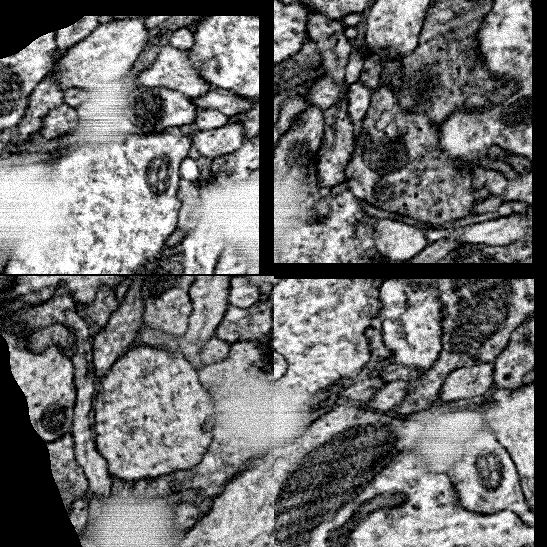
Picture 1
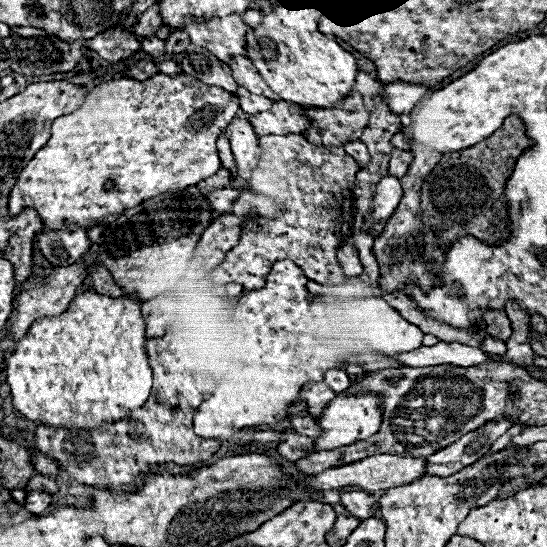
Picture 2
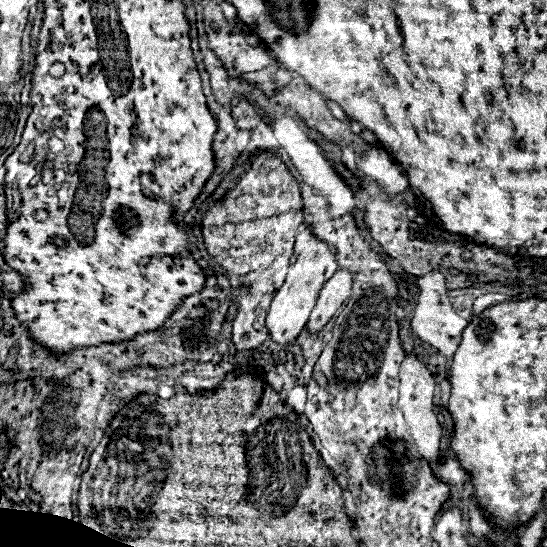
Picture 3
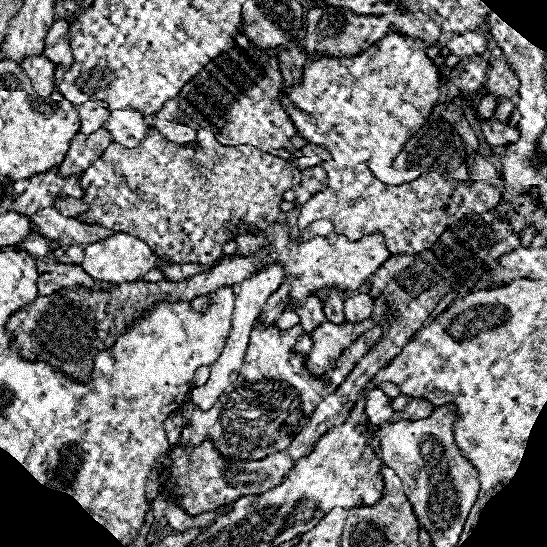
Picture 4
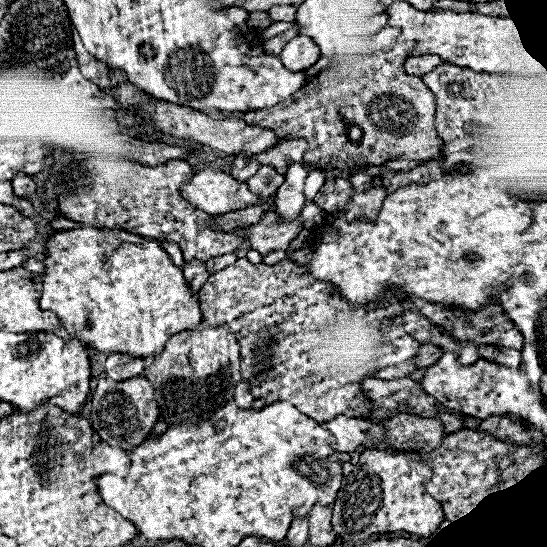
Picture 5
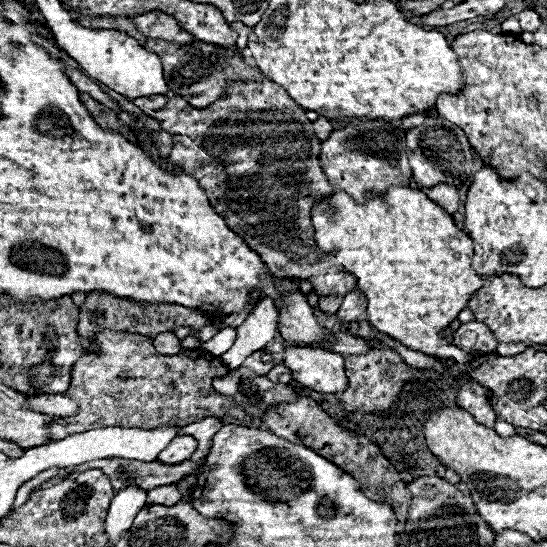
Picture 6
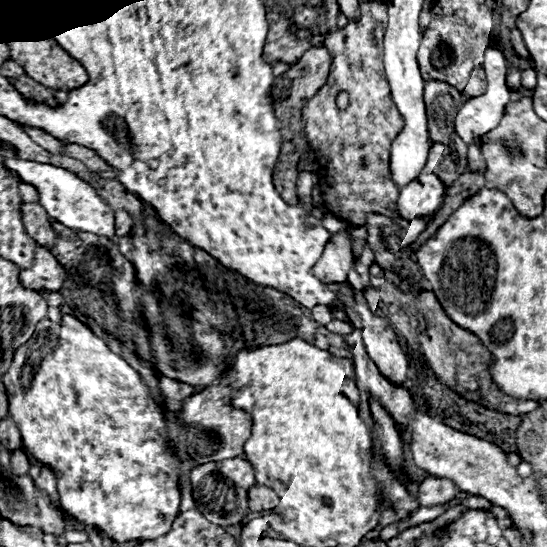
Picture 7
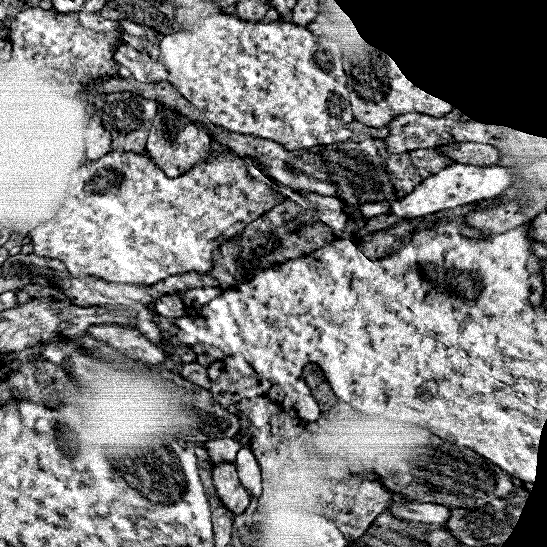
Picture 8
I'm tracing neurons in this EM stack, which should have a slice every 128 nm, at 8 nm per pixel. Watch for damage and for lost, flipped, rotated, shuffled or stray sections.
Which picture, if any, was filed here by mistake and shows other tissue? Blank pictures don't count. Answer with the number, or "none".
3

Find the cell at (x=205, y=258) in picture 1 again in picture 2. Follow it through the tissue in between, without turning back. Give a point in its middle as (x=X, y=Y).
(x=243, y=140)

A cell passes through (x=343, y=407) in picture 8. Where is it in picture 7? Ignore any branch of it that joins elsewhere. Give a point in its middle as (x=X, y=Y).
(x=289, y=92)

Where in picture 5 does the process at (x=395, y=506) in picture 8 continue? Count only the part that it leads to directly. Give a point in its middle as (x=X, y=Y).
(x=420, y=65)

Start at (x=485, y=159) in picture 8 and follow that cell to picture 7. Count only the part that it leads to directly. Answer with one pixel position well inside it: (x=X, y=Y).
(x=38, y=224)

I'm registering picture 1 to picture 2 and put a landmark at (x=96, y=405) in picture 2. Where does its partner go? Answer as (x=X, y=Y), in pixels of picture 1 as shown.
(x=184, y=433)

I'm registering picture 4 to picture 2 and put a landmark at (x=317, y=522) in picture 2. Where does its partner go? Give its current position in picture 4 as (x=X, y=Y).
(x=414, y=382)

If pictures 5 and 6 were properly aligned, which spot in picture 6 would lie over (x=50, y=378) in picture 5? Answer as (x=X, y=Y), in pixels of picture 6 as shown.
(x=510, y=222)

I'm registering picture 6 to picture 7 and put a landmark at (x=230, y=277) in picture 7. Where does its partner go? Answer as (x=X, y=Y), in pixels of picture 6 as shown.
(x=247, y=224)

